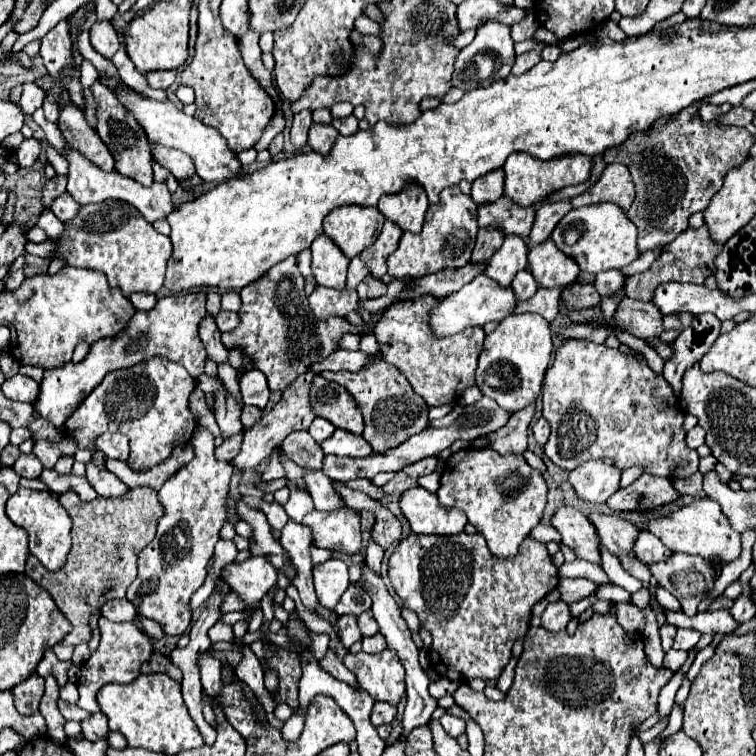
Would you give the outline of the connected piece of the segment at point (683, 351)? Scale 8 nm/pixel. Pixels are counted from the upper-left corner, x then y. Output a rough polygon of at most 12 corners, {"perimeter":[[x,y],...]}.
{"perimeter":[[696,315],[664,363],[664,379],[680,397],[684,371],[720,335],[720,319]]}

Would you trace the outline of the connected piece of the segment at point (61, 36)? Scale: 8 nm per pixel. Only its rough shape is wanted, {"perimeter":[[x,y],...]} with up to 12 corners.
{"perimeter":[[66,19],[42,37],[42,61],[58,79],[70,67]]}

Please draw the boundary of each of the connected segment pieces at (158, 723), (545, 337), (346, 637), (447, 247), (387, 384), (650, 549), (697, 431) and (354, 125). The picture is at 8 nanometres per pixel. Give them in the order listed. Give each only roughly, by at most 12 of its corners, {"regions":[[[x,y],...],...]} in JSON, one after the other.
{"regions":[[[162,673],[108,683],[98,705],[130,747],[204,745],[180,683]],[[542,315],[486,335],[476,387],[514,413],[534,403],[552,357]],[[356,615],[338,617],[340,641],[346,649],[362,637]],[[456,185],[404,233],[388,275],[420,279],[470,261],[476,207]],[[386,361],[322,375],[346,387],[374,453],[428,425],[428,405]],[[648,531],[634,541],[634,557],[656,563],[670,555],[670,549]],[[700,425],[686,433],[690,449],[698,449],[704,443],[704,429]],[[350,115],[334,118],[331,125],[340,135],[354,135],[359,120]]]}

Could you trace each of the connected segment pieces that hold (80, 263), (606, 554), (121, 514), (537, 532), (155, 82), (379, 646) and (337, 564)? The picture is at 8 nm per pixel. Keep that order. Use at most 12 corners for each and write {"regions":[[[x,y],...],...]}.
{"regions":[[[130,203],[84,205],[56,255],[124,297],[162,287],[172,243]],[[602,543],[601,566],[611,582],[635,593],[642,582],[626,573]],[[150,487],[60,503],[74,523],[68,563],[26,575],[88,643],[88,619],[126,597],[162,505]],[[538,525],[530,533],[540,543],[556,541],[560,543],[560,535],[548,527]],[[176,71],[146,73],[150,87],[168,89]],[[380,633],[364,637],[364,651],[378,653],[386,649],[386,639]],[[340,559],[314,567],[320,605],[332,609],[348,589]]]}

